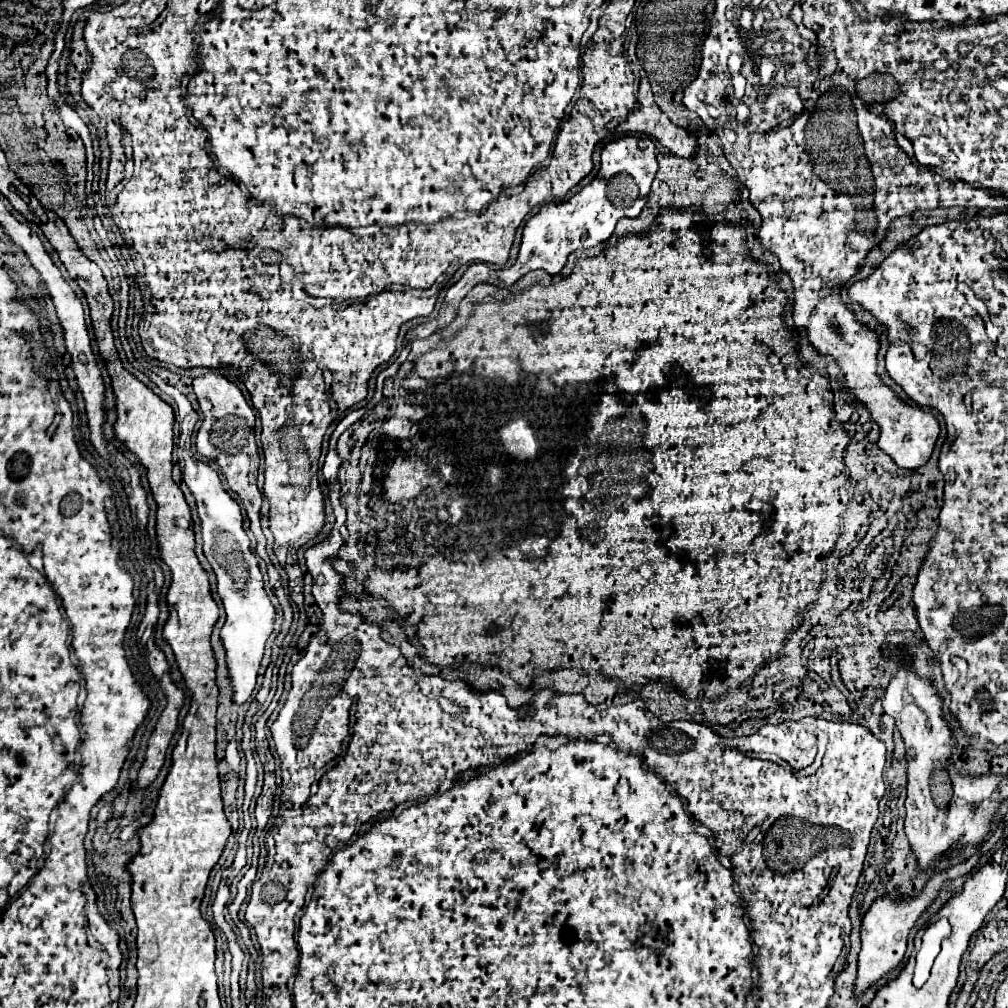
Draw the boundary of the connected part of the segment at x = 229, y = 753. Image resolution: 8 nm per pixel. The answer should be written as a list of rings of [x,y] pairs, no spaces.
[[[231,740],[231,742],[227,744],[225,760],[227,760],[227,764],[231,766],[231,770],[239,772],[239,752],[237,752],[237,742],[235,742],[235,740]]]

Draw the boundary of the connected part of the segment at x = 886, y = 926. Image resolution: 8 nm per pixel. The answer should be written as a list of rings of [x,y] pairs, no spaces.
[[[998,826],[992,831],[987,842],[980,846],[979,852],[975,853],[973,858],[969,858],[967,862],[959,864],[959,866],[953,866],[949,870],[938,871],[935,876],[929,880],[929,884],[925,886],[923,894],[919,898],[913,898],[913,900],[895,900],[895,896],[883,896],[879,900],[875,900],[875,904],[869,908],[869,912],[863,916],[863,926],[861,926],[861,952],[859,952],[859,966],[857,966],[857,980],[855,980],[855,986],[853,986],[853,992],[855,992],[855,998],[861,998],[865,994],[865,990],[869,990],[875,982],[879,982],[885,974],[893,972],[903,956],[905,956],[905,950],[907,950],[907,936],[911,932],[911,928],[915,926],[915,922],[919,920],[919,916],[933,904],[933,900],[937,898],[941,886],[945,884],[945,878],[961,878],[969,874],[973,868],[978,864],[982,854],[981,850],[990,850],[991,847],[997,845],[997,842],[1002,838],[1003,828]]]

